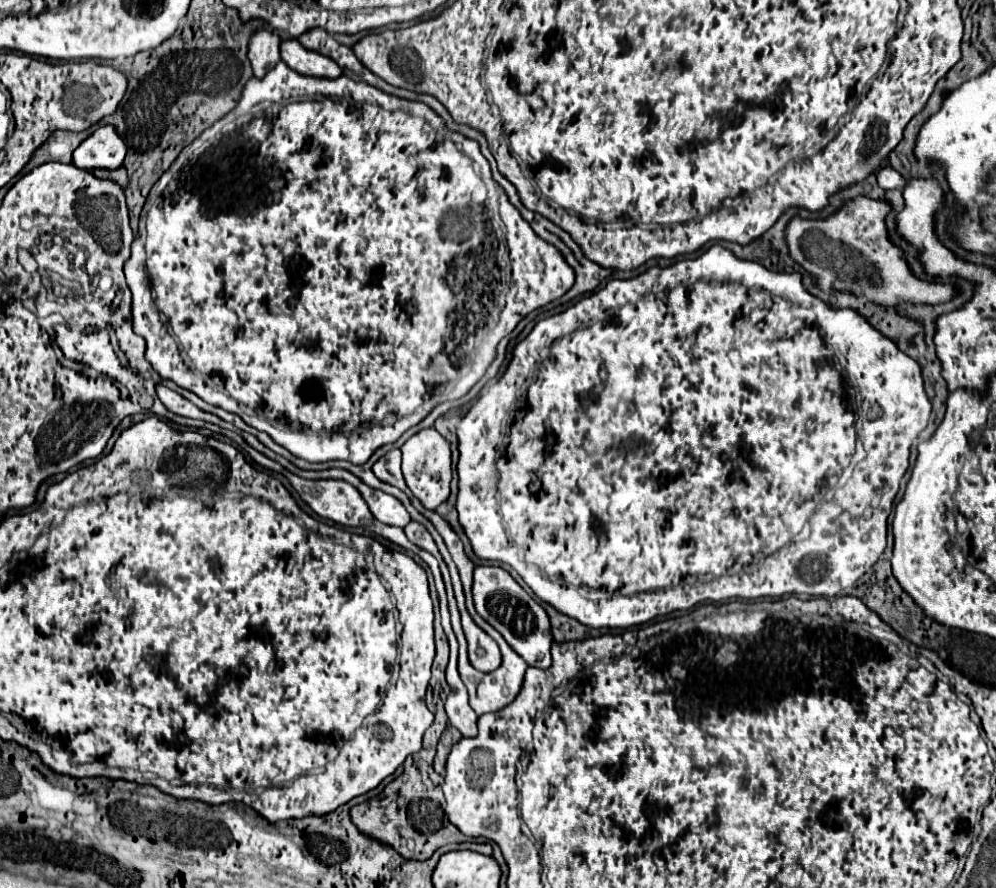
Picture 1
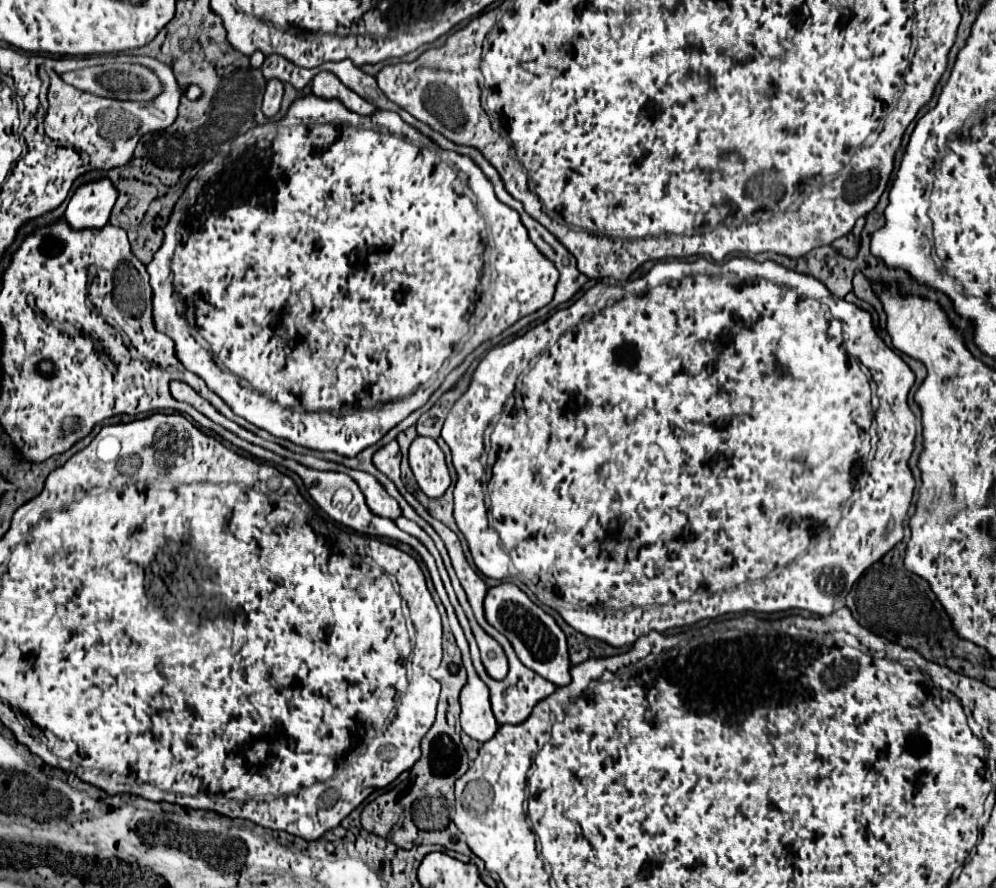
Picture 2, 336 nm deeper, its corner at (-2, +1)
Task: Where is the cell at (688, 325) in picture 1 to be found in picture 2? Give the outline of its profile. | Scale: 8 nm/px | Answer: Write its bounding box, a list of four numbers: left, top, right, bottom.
[443,256,917,646]

